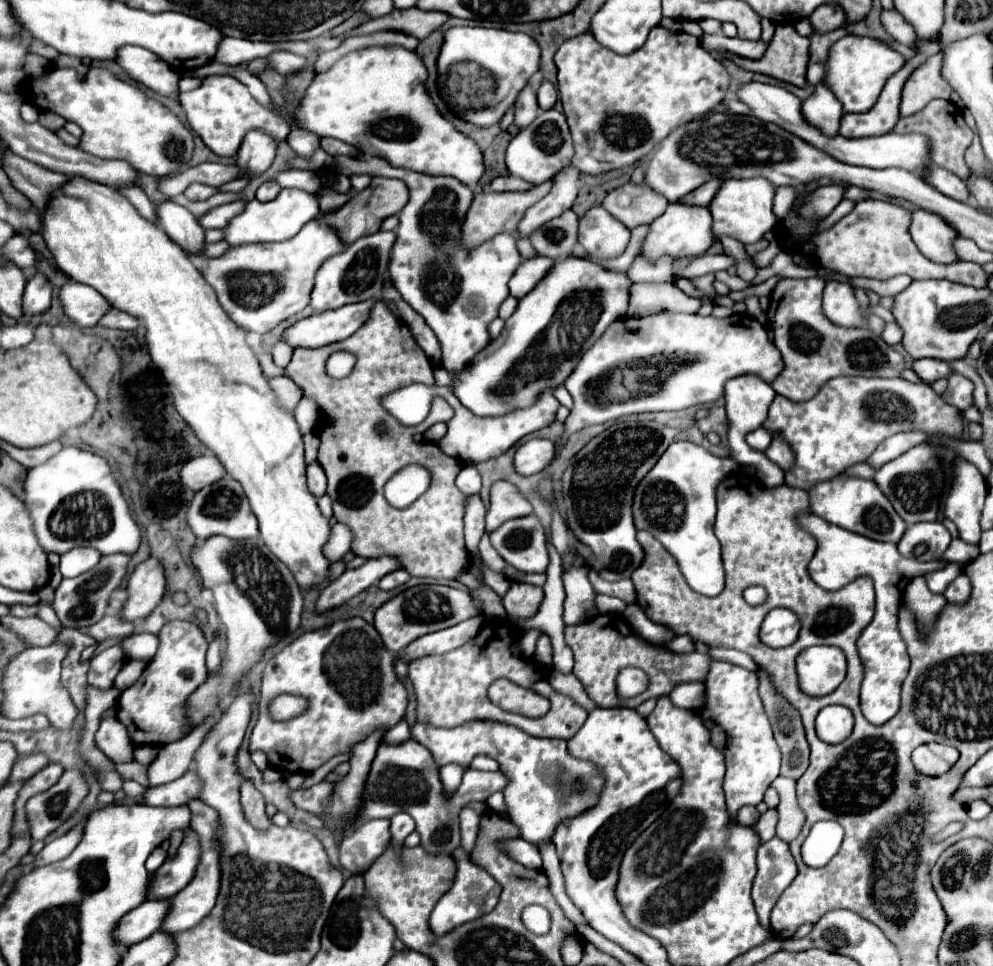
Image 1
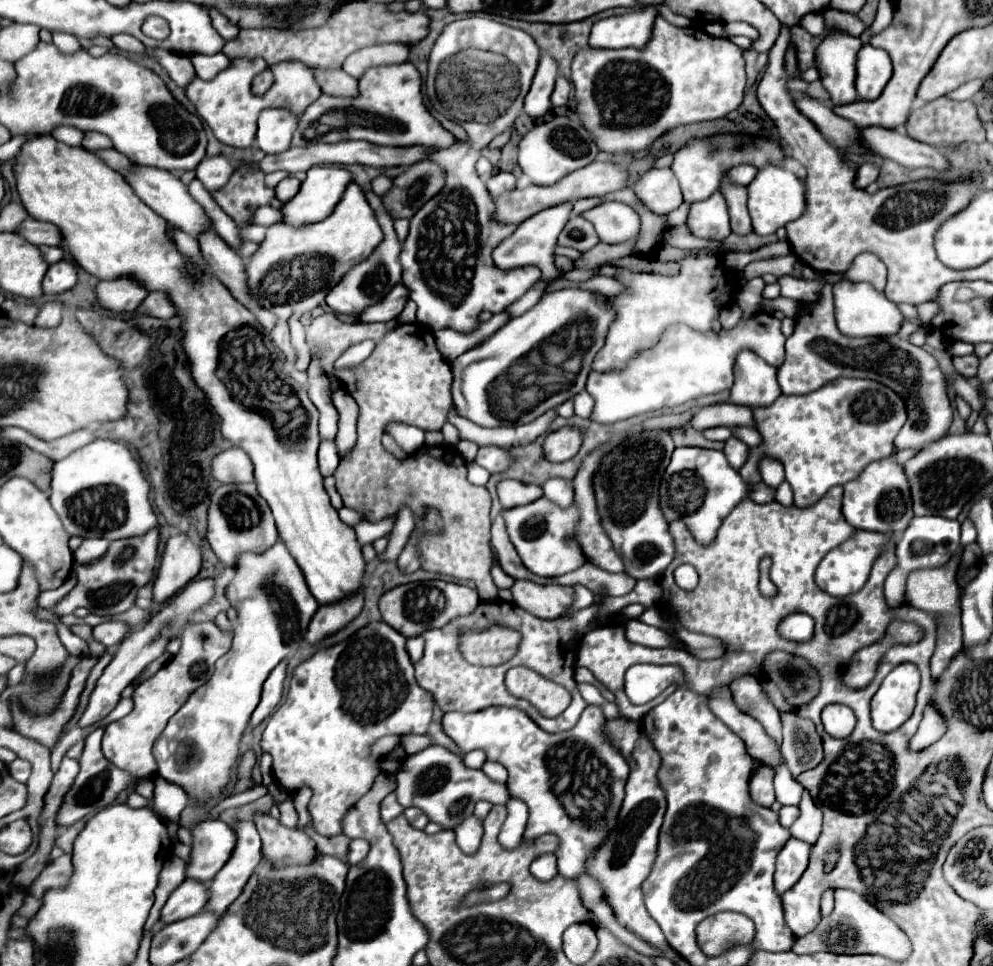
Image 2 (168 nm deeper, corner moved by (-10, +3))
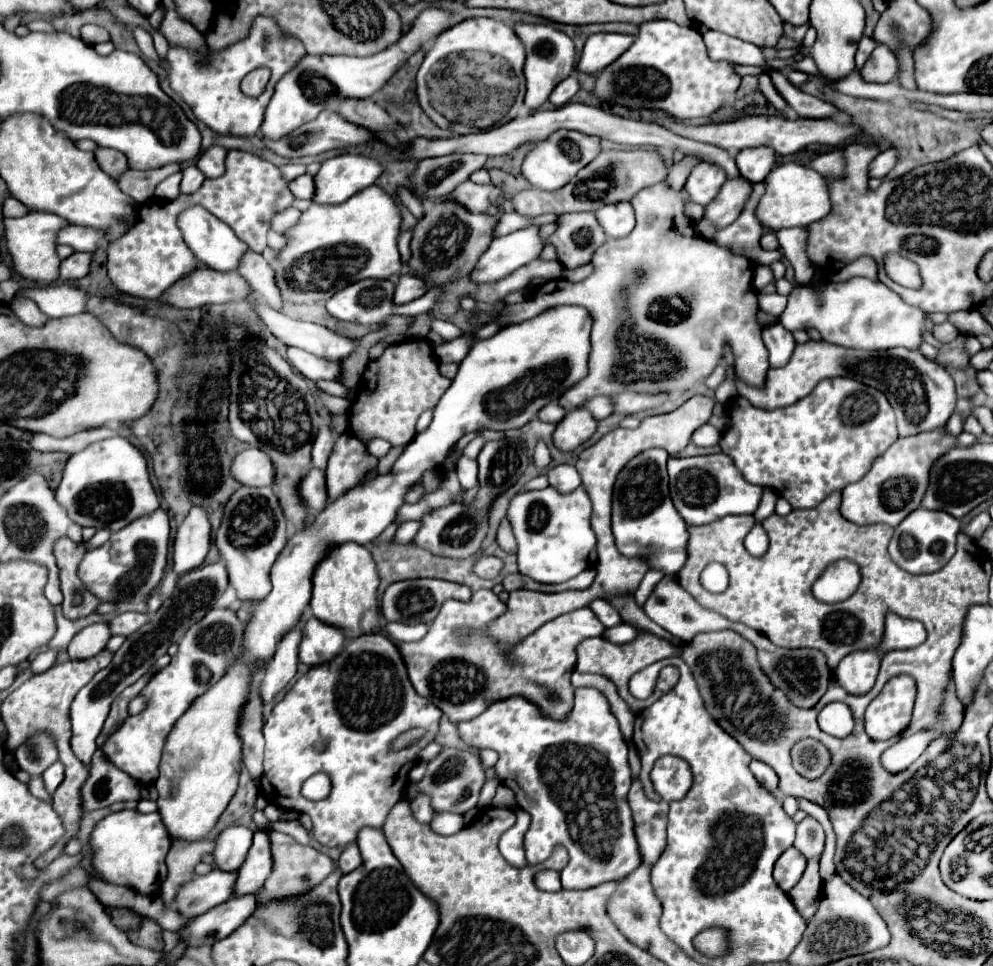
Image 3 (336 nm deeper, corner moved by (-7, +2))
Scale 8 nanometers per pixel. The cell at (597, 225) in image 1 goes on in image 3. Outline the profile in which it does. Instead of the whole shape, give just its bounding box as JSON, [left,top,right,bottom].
[596,201,634,237]

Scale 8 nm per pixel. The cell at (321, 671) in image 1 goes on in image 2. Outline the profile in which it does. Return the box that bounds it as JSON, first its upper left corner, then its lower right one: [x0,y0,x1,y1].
[261,622,433,838]

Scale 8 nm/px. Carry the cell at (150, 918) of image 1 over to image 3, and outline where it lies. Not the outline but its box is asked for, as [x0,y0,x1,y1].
[176,869,236,919]

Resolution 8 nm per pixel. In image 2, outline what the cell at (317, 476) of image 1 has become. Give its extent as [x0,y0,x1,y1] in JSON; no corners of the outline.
[319,440,339,476]

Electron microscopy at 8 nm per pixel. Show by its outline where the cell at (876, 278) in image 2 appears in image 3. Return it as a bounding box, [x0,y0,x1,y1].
[830,257,878,281]

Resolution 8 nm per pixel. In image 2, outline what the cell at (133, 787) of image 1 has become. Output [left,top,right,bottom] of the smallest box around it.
[187,820,237,882]

